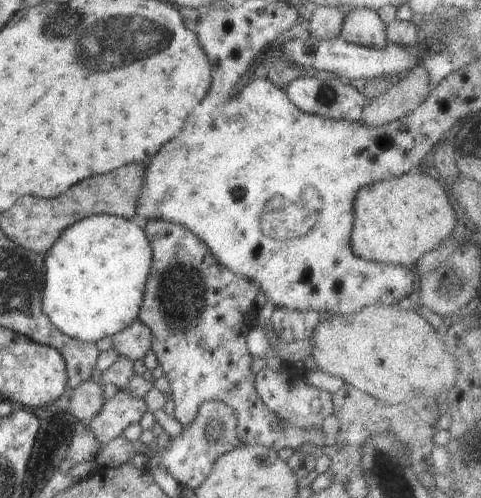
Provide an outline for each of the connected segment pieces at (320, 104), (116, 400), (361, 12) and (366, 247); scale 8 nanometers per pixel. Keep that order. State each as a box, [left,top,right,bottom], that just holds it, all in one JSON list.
[[286,73,368,121],[83,388,147,444],[340,7,388,48],[351,171,456,268]]

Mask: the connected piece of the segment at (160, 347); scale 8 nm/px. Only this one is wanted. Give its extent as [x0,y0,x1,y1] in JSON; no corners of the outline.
[137,219,325,451]

